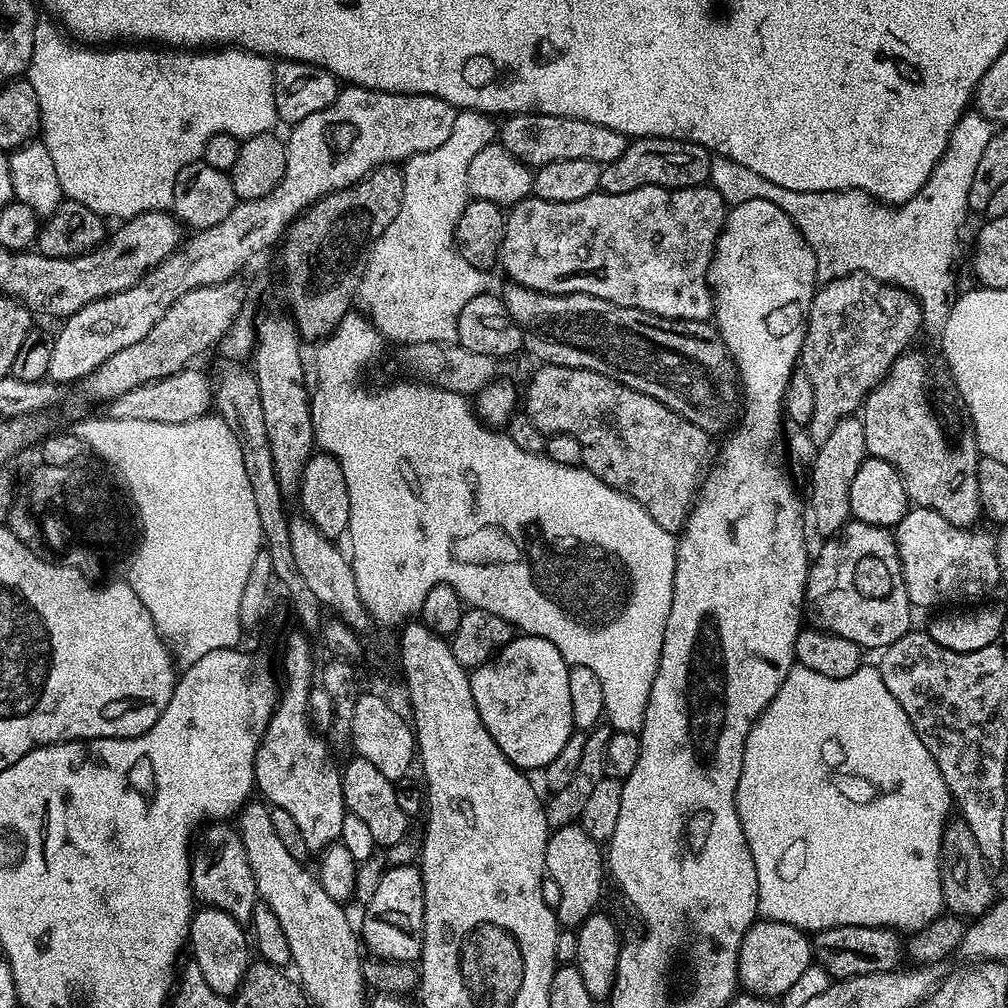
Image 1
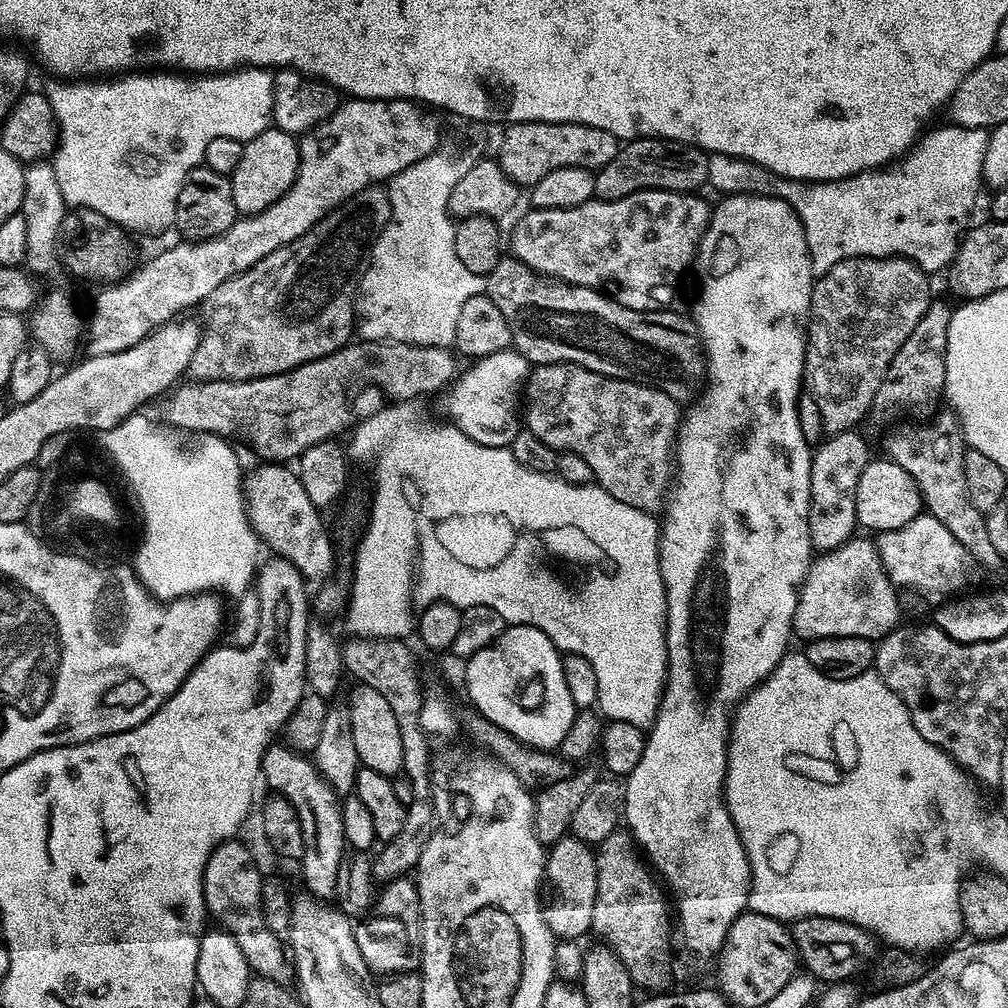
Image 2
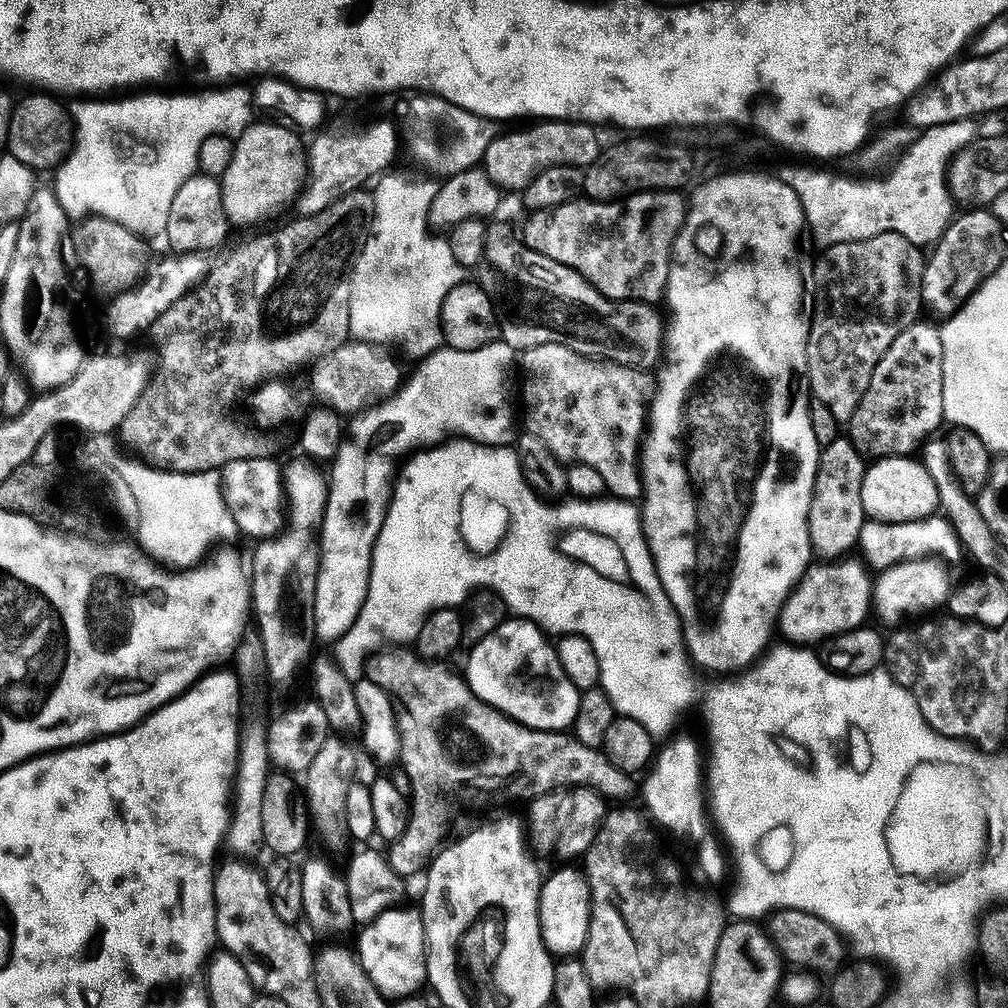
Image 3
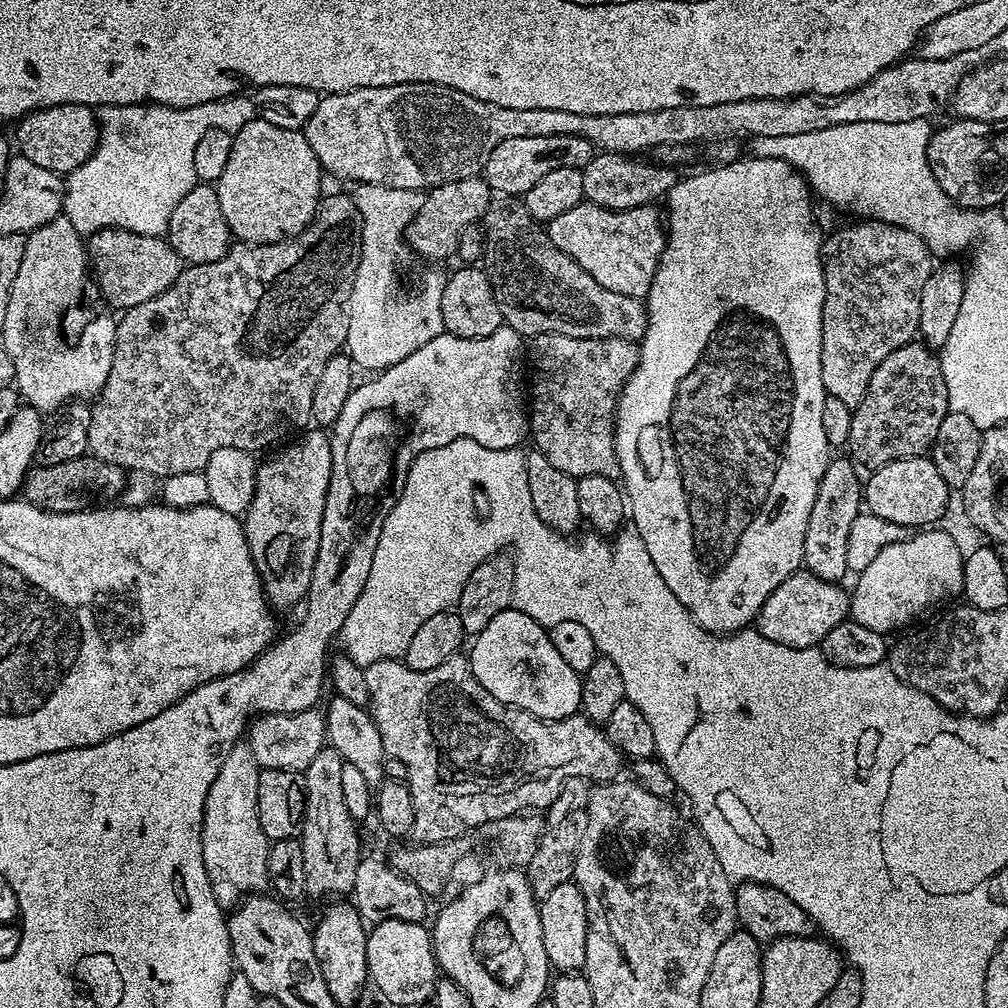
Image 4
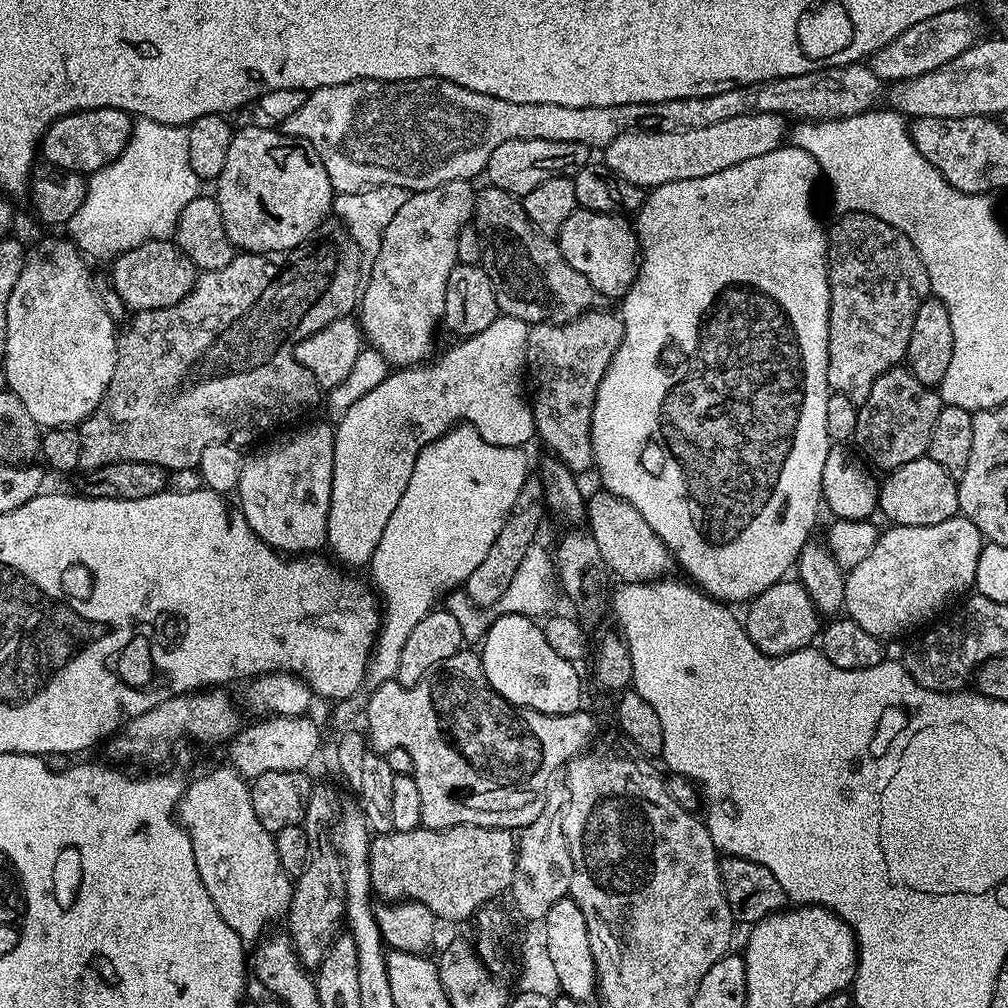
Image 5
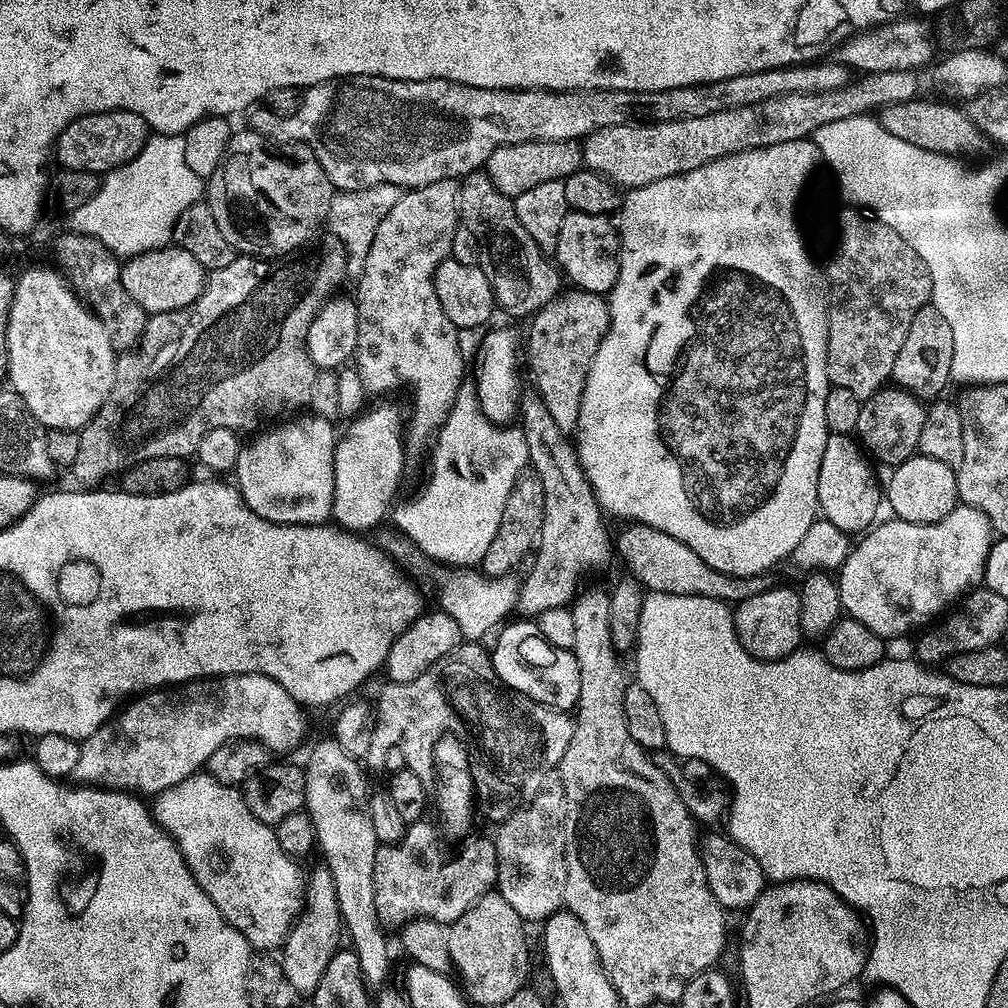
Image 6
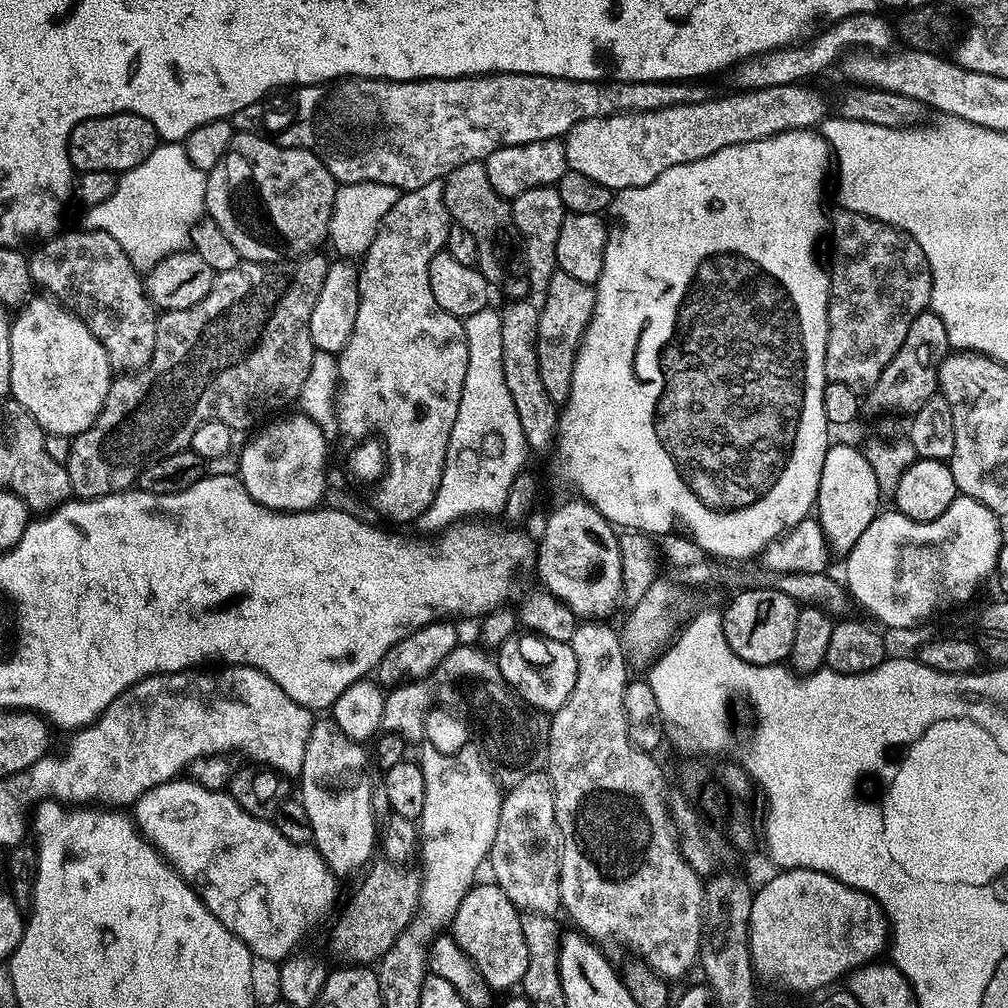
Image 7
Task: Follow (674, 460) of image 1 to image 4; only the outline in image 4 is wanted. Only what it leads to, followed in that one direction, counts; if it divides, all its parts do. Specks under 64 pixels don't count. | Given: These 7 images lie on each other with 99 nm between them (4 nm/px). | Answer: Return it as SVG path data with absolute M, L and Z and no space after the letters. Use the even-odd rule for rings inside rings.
M538 334L531 337L532 344L532 400L530 396L530 440L533 440L535 451L546 454L553 466L558 466L566 474L581 478L590 475L601 475L615 481L621 479L620 459L616 453L616 401L619 400L624 384L632 377L640 361L640 349L633 341L614 338L570 338L566 334Z

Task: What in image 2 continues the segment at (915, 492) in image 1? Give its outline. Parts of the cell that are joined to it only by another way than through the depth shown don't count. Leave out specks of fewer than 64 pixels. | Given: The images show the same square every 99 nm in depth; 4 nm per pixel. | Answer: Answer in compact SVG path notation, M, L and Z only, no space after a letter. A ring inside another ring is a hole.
M945 410L925 424L900 424L885 438L884 448L888 451L885 452L887 459L902 466L902 470L916 479L923 507L931 516L938 518L938 522L942 522L942 526L946 526L946 530L950 530L950 534L954 534L954 538L958 538L966 550L970 550L981 569L1003 569L1005 565L1002 558L990 542L985 513L979 512L968 497L964 477L966 441L956 413Z

